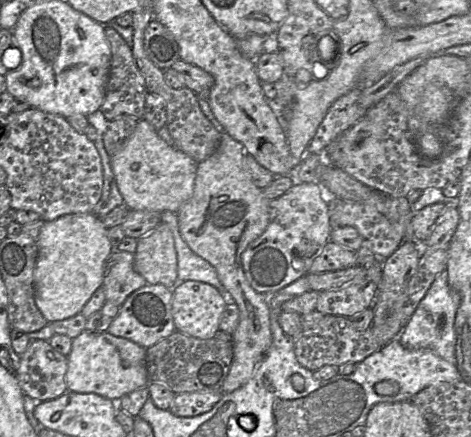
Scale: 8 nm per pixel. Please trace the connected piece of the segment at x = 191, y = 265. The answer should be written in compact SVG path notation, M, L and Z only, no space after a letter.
M164 211L160 214L161 222L170 228L173 235L177 254L177 281L195 280L208 283L224 292L215 269L201 257L195 255L184 242L180 234L177 214L170 211Z

